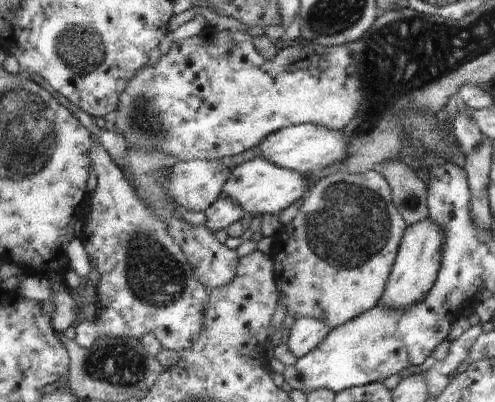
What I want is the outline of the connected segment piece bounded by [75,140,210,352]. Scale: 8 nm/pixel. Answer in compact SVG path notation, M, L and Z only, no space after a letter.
M99 140L92 144L92 168L96 168L97 185L84 221L86 228L79 238L83 240L84 250L90 260L96 264L100 282L96 287L96 320L84 320L75 326L75 340L82 348L90 348L102 336L130 336L140 340L144 335L154 334L163 349L175 352L188 350L199 340L200 332L203 332L210 293L200 284L191 263L176 244L176 240L172 240L166 222L139 198L121 168L110 157Z

